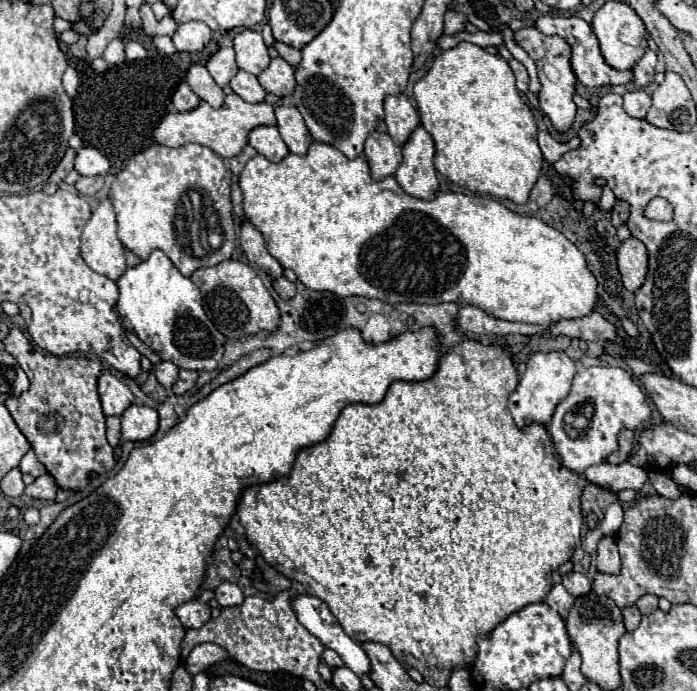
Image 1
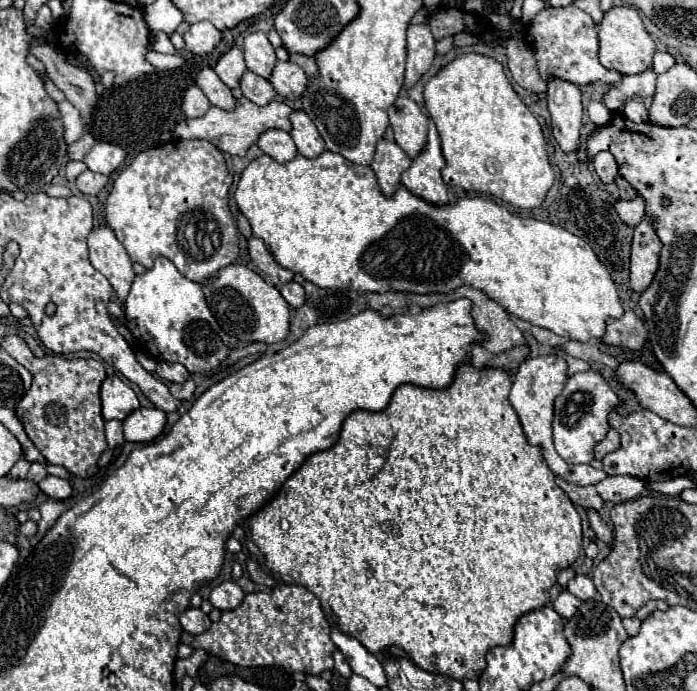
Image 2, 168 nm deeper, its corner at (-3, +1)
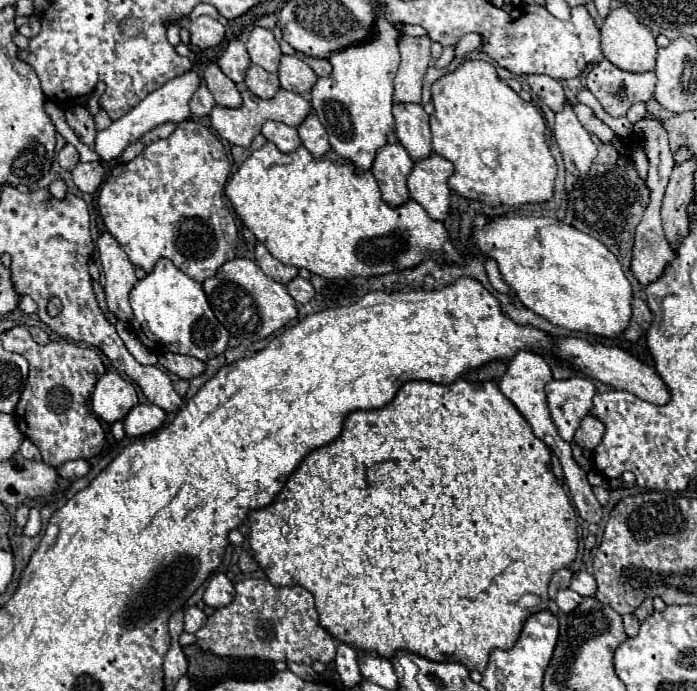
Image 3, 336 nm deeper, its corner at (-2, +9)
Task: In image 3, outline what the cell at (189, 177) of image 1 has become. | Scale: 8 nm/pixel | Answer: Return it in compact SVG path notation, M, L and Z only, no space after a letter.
M185 120L169 138L149 144L137 158L125 164L117 164L111 170L109 178L99 190L99 214L105 222L107 232L127 252L133 266L151 272L159 258L169 258L189 278L205 282L207 278L217 274L219 266L235 258L237 226L223 200L223 186L229 174L231 162L221 140L203 124Z

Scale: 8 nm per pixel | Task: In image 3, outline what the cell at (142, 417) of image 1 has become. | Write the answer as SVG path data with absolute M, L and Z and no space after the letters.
M139 404L125 416L127 436L145 436L159 430L165 422L165 412L155 404Z

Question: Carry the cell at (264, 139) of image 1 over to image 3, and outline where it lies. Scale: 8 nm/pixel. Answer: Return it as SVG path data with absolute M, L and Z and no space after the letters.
M265 122L261 134L273 142L281 152L293 152L301 146L301 138L297 134L297 128L291 128L283 122Z

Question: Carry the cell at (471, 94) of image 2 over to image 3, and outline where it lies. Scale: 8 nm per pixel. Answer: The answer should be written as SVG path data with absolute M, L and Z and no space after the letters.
M463 62L455 72L437 80L431 92L435 104L435 112L431 114L433 150L455 166L455 174L449 178L449 188L455 194L469 200L489 200L489 206L537 204L553 198L557 164L545 144L545 118L533 104L505 86L489 62Z

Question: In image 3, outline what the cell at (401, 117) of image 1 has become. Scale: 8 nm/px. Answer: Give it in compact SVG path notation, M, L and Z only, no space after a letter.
M393 104L395 116L395 132L401 146L409 152L409 156L419 162L431 156L431 132L429 132L429 116L425 114L421 104Z

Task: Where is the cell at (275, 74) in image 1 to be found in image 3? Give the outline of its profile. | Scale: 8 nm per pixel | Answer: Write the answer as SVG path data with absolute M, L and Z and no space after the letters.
M283 56L277 76L279 76L281 88L297 92L297 94L309 92L313 84L317 82L315 72L297 56Z

